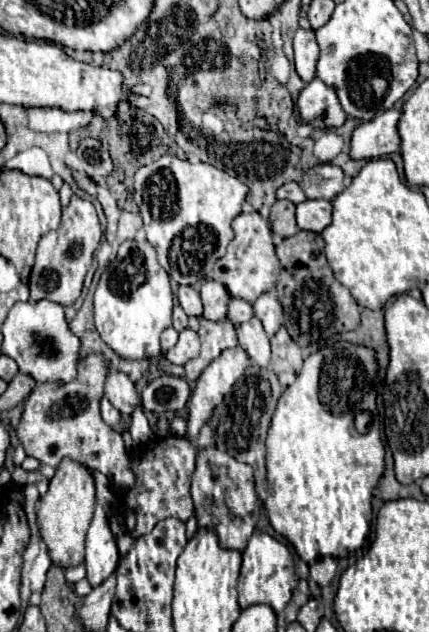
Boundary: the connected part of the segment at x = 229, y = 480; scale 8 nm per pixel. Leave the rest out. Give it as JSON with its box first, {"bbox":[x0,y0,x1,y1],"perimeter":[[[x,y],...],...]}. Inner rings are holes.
{"bbox":[191,446,257,552],"perimeter":[[[215,446],[199,448],[197,462],[191,476],[191,496],[195,502],[195,518],[199,528],[209,528],[217,534],[219,546],[243,552],[257,524],[257,492],[253,482],[253,468],[237,462],[227,452]]]}

